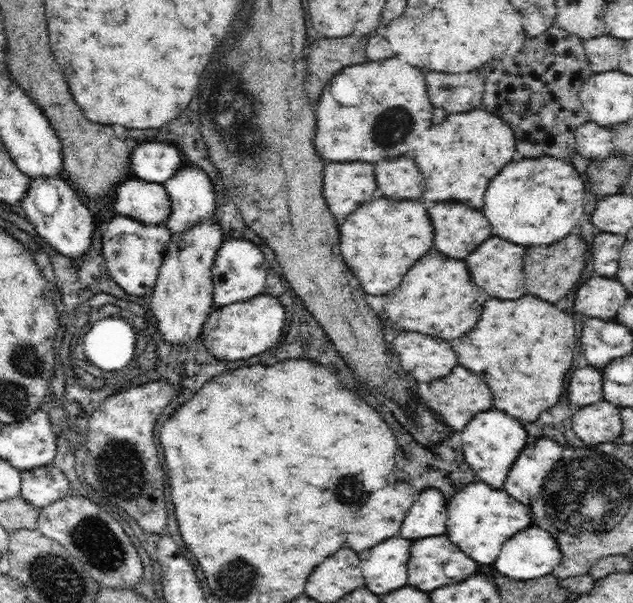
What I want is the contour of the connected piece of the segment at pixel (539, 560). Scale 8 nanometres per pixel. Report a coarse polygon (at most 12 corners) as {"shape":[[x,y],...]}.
{"shape":[[530,526],[502,545],[496,570],[516,580],[552,573],[562,551]]}

